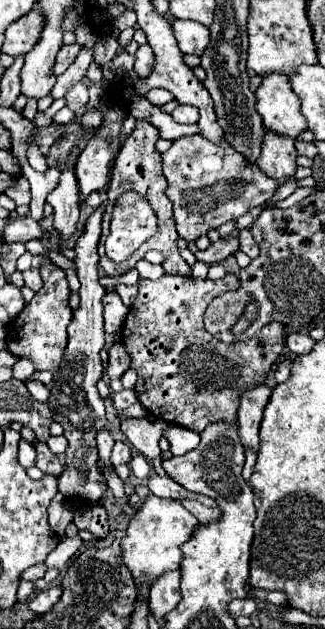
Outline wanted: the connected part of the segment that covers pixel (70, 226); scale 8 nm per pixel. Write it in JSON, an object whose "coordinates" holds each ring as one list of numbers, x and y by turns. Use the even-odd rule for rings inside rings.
{"coordinates":[[72,152,58,188,48,196,48,202,54,208,54,228,58,230,62,244,66,244,66,240,74,234,78,224,78,214,80,214,80,208,78,208,80,194,74,178,76,158,78,158,78,152]]}

